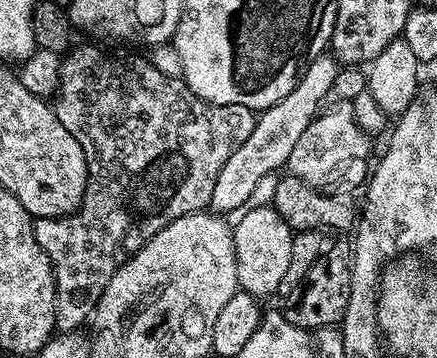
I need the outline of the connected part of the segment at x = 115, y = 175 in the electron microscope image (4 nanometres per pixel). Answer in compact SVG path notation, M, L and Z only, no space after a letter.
M90 45L94 47L78 47L65 52L58 69L58 90L52 106L56 117L60 117L60 125L80 141L80 149L84 149L86 158L86 192L82 198L82 205L77 211L70 215L63 215L60 219L34 219L34 237L40 249L50 259L50 264L54 267L54 326L59 332L77 332L82 322L89 320L94 313L94 304L96 302L95 289L101 288L107 282L108 276L116 273L116 269L121 263L127 263L130 256L135 255L141 247L146 244L164 225L176 221L176 217L190 215L193 211L201 211L207 206L212 197L212 189L216 186L216 177L220 177L220 169L228 157L244 141L248 141L248 133L252 133L255 112L250 111L244 105L211 105L202 100L192 89L186 87L182 79L173 79L160 69L156 69L150 64L149 58L142 59L117 59L114 55L105 55L101 51L101 46Z

